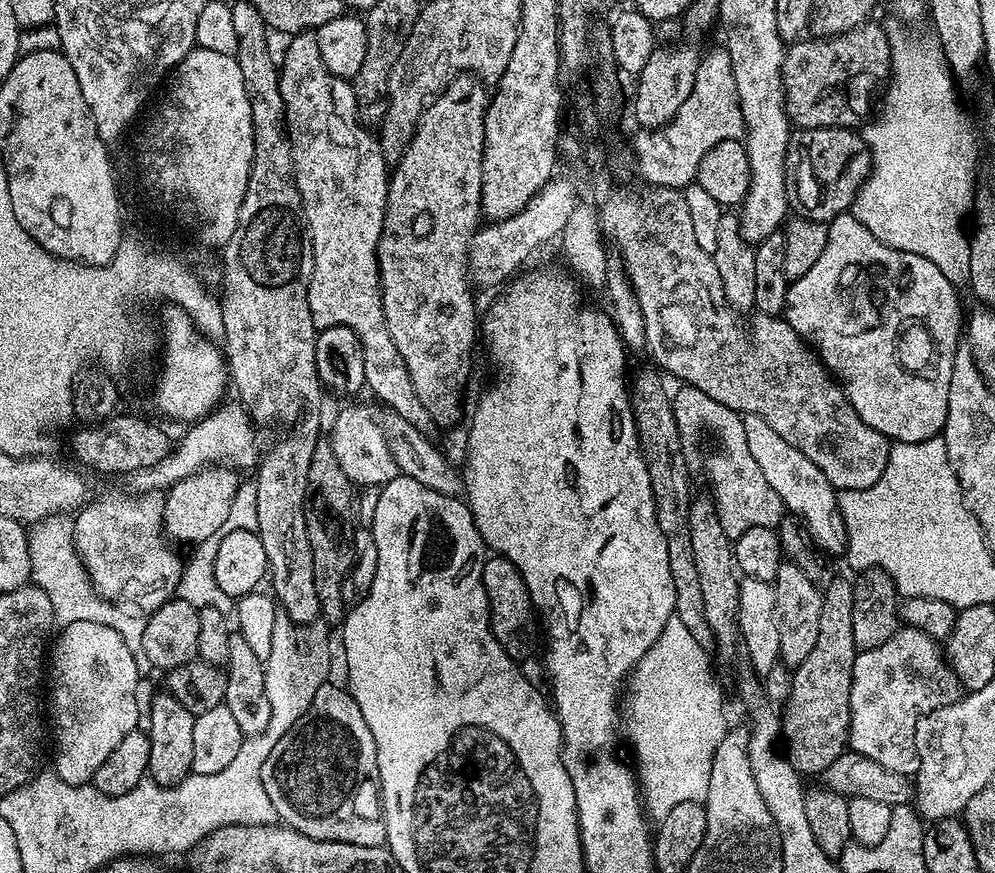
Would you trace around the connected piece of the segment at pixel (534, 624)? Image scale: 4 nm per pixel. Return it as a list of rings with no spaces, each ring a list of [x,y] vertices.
[[[489,555],[484,562],[482,582],[488,599],[488,624],[492,627],[494,638],[510,654],[510,658],[523,662],[533,655],[538,636],[538,613],[532,606],[530,590],[522,582],[522,574],[504,556]]]

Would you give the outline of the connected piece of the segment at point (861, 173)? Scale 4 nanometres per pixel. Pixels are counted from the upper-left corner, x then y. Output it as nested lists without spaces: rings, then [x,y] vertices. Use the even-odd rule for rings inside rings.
[[[837,127],[796,128],[788,137],[788,149],[784,159],[788,207],[796,216],[804,216],[808,220],[835,221],[851,209],[853,202],[856,201],[858,190],[866,182],[871,169],[872,155],[859,131]]]

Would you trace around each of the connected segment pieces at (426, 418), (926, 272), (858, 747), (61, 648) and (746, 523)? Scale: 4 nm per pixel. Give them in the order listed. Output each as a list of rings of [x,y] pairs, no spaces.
[[[315,31],[295,33],[284,48],[284,60],[279,61],[280,93],[284,103],[284,123],[288,130],[288,144],[292,148],[292,175],[296,177],[296,189],[300,195],[300,207],[308,233],[308,245],[312,248],[312,273],[308,283],[308,305],[317,331],[330,326],[345,324],[360,336],[363,350],[363,374],[365,387],[387,407],[402,415],[416,429],[428,432],[434,426],[429,411],[418,399],[414,384],[410,381],[405,360],[398,353],[394,340],[386,330],[382,294],[380,293],[380,267],[376,251],[382,234],[382,222],[386,214],[390,164],[380,149],[380,141],[360,125],[361,109],[351,83],[326,70],[322,54],[318,51]]]
[[[849,215],[840,223],[837,223],[835,225],[837,228],[834,228],[836,260],[827,261],[827,264],[829,263],[828,276],[809,274],[791,281],[788,286],[788,303],[782,313],[783,319],[788,320],[790,326],[794,326],[797,334],[824,361],[824,367],[832,373],[840,387],[843,388],[850,406],[854,406],[858,418],[862,418],[862,422],[866,422],[866,426],[878,430],[878,434],[887,436],[892,442],[918,443],[939,437],[944,431],[946,422],[946,402],[950,402],[950,374],[954,370],[954,354],[957,348],[961,347],[962,325],[966,320],[966,312],[960,309],[960,296],[956,293],[959,292],[957,285],[950,283],[946,274],[942,274],[942,270],[938,270],[938,266],[934,266],[934,262],[930,262],[918,254],[910,254],[906,250],[894,250],[890,246],[886,246],[886,242],[878,242],[878,238],[874,238],[874,234],[870,234],[870,230],[866,230],[866,226],[862,226],[862,222],[858,222],[858,218]]]
[[[901,627],[894,634],[894,638],[890,638],[890,642],[882,642],[882,646],[878,646],[874,650],[866,650],[865,652],[857,651],[856,661],[854,662],[854,670],[852,671],[852,685],[850,686],[850,730],[848,731],[848,748],[853,752],[862,754],[866,758],[874,758],[874,762],[879,762],[880,765],[894,769],[898,774],[909,778],[915,777],[920,759],[916,753],[916,726],[924,717],[930,715],[934,710],[938,710],[947,704],[953,704],[959,700],[962,695],[962,685],[960,679],[957,678],[951,666],[942,651],[941,645],[932,637],[922,634],[922,630],[917,628]]]
[[[70,622],[59,632],[50,648],[50,667],[46,672],[46,704],[52,707],[50,732],[56,735],[54,771],[67,784],[87,784],[98,766],[114,754],[114,746],[118,746],[126,734],[137,731],[139,720],[141,723],[142,704],[140,708],[136,701],[136,687],[140,684],[140,668],[136,665],[138,656],[126,646],[123,631],[110,624]]]
[[[684,384],[674,392],[672,409],[682,446],[686,450],[696,448],[701,466],[708,471],[708,480],[712,483],[710,499],[716,504],[718,522],[728,537],[736,541],[746,534],[746,530],[754,530],[754,526],[776,528],[784,519],[786,509],[778,494],[774,494],[774,486],[766,482],[762,466],[758,466],[750,455],[741,413],[722,406],[722,402],[714,402],[710,394],[695,388],[693,384]]]

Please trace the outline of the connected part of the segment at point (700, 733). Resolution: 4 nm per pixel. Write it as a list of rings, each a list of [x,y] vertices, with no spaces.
[[[673,615],[666,626],[662,626],[658,642],[642,654],[627,677],[626,699],[622,704],[622,732],[632,743],[632,752],[636,755],[634,771],[644,810],[653,821],[666,818],[666,814],[681,802],[702,802],[710,794],[710,766],[714,766],[714,754],[730,727],[730,721],[724,717],[724,696],[711,667],[709,649],[698,646],[694,634],[690,634],[685,624]]]

